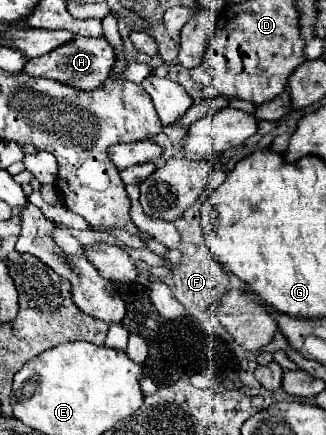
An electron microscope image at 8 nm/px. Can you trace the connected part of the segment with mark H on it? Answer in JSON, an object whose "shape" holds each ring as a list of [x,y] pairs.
{"shape":[[[77,37],[75,41],[61,45],[47,55],[41,55],[37,59],[29,59],[29,63],[25,65],[25,73],[33,75],[33,77],[55,79],[55,81],[61,81],[61,83],[71,85],[75,89],[91,91],[91,89],[99,87],[109,77],[113,63],[115,63],[115,53],[113,53],[113,47],[105,39]]]}

